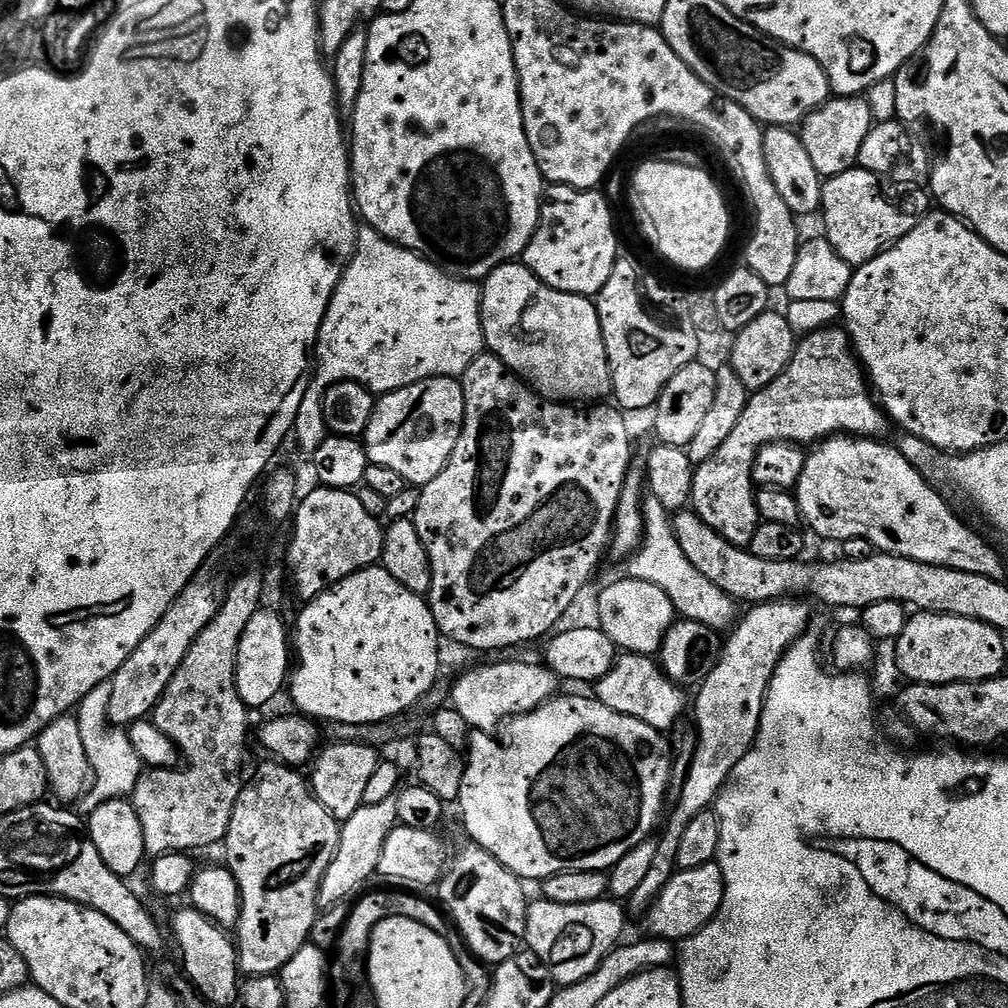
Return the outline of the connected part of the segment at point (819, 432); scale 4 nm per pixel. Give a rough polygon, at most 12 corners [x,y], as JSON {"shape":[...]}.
{"shape":[[847,331],[797,343],[695,469],[691,511],[747,548],[762,449],[890,421]]}

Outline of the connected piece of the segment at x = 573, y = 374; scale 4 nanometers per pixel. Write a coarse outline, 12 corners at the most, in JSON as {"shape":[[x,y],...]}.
{"shape":[[522,262],[483,281],[487,351],[545,400],[600,402],[612,371],[587,296]]}

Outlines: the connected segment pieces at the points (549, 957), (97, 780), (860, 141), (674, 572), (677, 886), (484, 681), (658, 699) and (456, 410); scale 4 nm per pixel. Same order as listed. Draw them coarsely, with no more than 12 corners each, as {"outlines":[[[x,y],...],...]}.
{"outlines":[[[605,898],[528,905],[524,940],[552,983],[582,982],[621,943]],[[111,680],[78,706],[94,777],[78,804],[92,813],[131,797],[142,761],[108,719]],[[864,96],[811,112],[798,135],[821,178],[857,167],[874,119]],[[649,495],[631,579],[658,586],[683,619],[717,630],[737,601],[690,566],[673,517]],[[719,863],[677,870],[642,923],[683,942],[720,913]],[[485,663],[451,685],[469,729],[491,733],[557,695],[539,663]],[[617,655],[595,699],[662,734],[690,696],[652,656]],[[463,383],[383,393],[368,463],[409,486],[442,474],[464,429]]]}

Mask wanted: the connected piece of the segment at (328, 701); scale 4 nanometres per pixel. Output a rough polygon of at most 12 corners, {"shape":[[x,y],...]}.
{"shape":[[382,566],[303,605],[292,700],[376,723],[439,677],[425,597]]}

